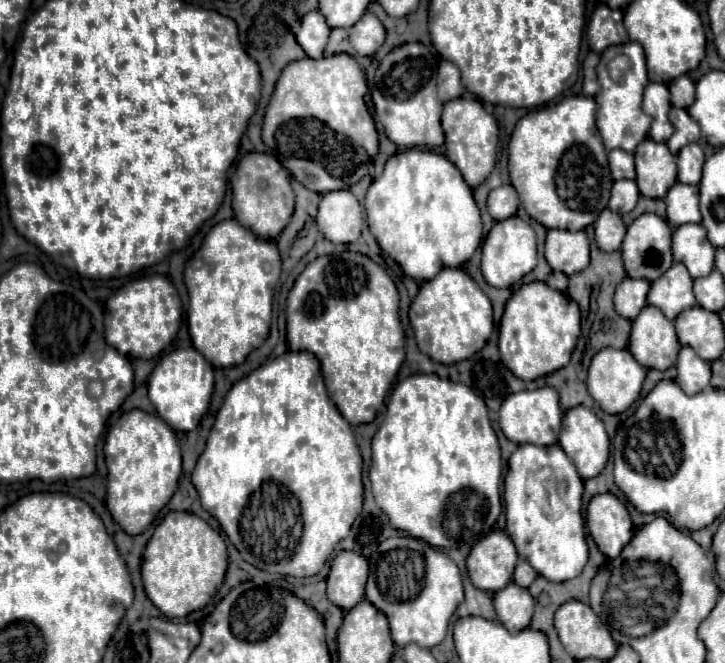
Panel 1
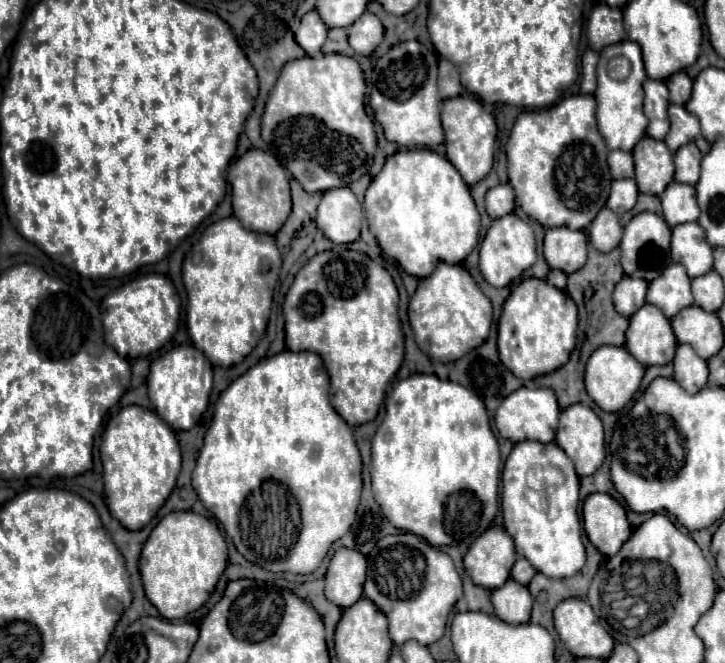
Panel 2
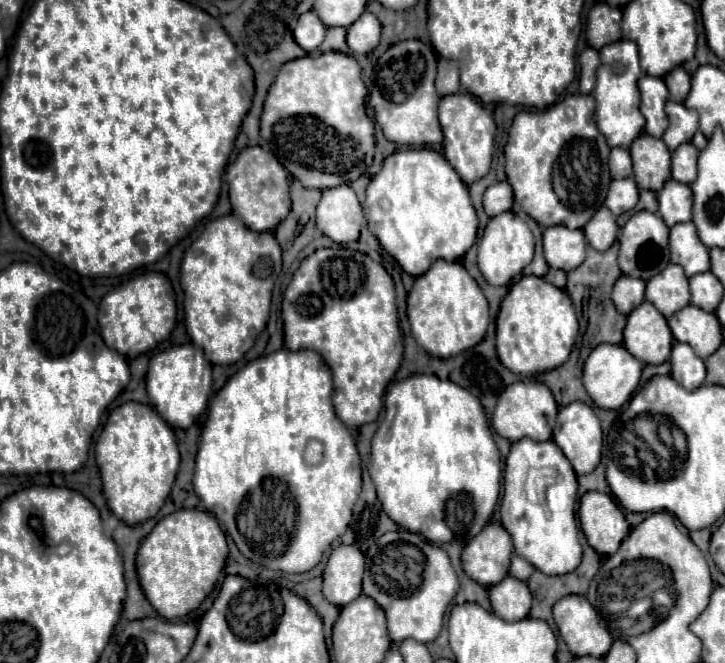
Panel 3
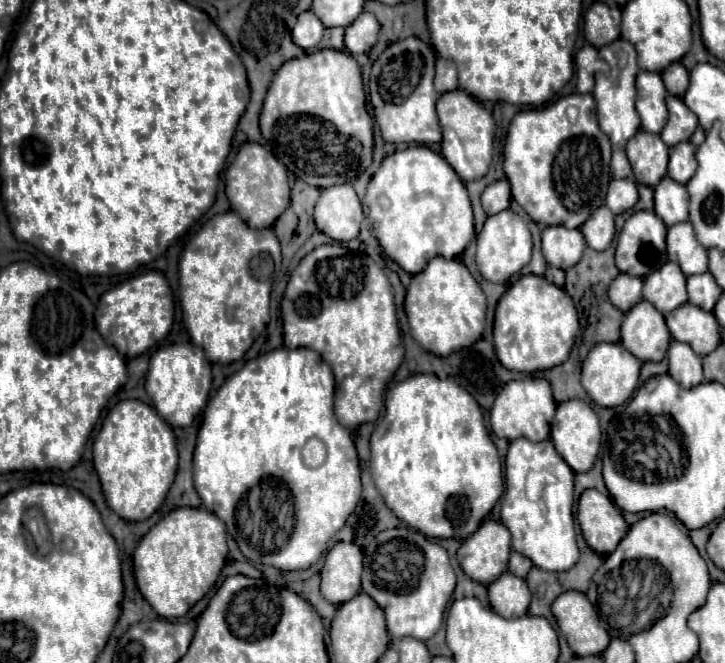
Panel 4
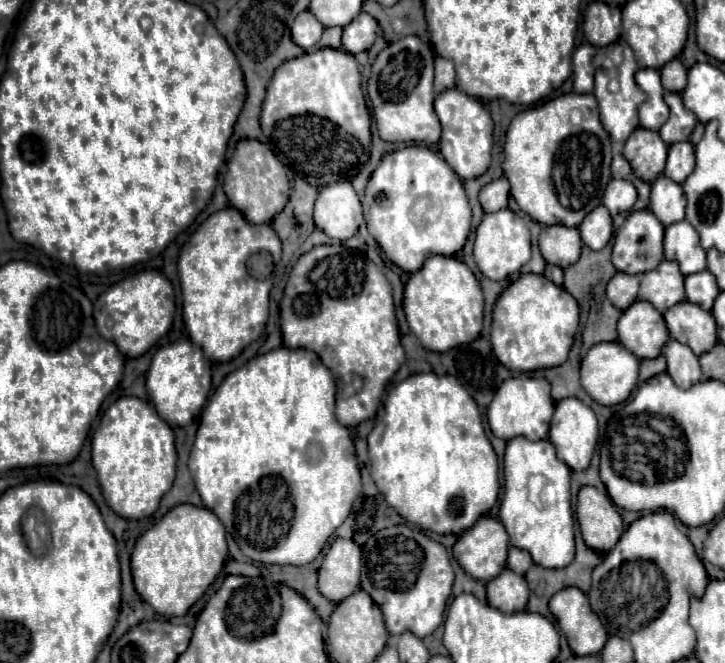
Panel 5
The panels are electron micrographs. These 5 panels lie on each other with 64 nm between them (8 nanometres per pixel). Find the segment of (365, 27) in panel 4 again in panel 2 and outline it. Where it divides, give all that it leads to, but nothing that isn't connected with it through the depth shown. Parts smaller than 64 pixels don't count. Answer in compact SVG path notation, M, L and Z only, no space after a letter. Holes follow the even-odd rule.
M364 12L360 20L356 20L348 28L348 42L356 54L370 56L384 38L384 26L372 12Z

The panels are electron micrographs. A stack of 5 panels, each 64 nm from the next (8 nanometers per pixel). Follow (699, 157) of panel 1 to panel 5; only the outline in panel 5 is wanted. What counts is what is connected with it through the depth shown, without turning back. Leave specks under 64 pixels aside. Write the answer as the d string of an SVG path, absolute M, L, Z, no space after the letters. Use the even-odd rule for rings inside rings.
M676 142L668 148L668 162L664 176L682 184L694 170L694 146L690 142Z

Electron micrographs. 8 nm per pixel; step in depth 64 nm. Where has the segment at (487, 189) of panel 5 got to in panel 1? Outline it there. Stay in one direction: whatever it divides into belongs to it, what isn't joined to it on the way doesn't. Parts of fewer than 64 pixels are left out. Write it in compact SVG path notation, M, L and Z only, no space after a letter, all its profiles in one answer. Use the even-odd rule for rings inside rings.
M504 184L496 190L492 190L488 196L488 212L494 220L512 218L518 210L518 204L520 204L518 194L510 184Z

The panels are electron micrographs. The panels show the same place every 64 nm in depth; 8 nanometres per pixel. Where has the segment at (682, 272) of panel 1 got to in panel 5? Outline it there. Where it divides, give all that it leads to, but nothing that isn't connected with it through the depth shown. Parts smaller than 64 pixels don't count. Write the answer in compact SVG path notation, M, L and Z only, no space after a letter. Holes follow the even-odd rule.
M664 260L660 268L652 272L644 272L640 276L640 300L648 300L660 312L666 312L678 302L686 300L684 292L684 274L680 272L676 262Z

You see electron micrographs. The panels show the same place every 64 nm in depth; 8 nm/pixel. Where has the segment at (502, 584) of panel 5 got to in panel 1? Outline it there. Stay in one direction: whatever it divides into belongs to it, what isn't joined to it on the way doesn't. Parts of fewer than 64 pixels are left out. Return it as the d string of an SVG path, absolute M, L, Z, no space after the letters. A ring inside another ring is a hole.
M508 584L508 588L494 594L494 608L498 614L498 620L510 630L520 632L520 628L528 628L532 614L534 614L534 598L526 588L520 588L518 584Z

